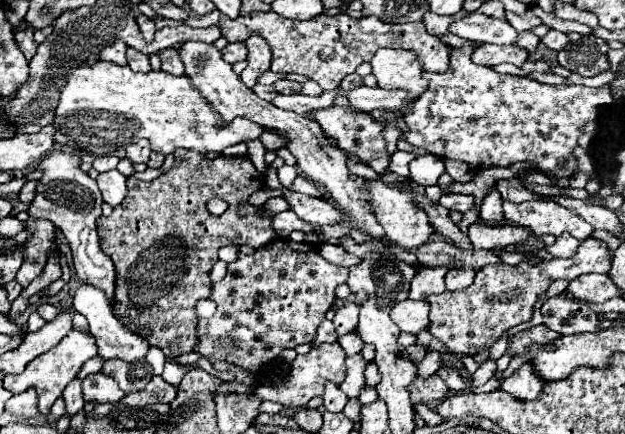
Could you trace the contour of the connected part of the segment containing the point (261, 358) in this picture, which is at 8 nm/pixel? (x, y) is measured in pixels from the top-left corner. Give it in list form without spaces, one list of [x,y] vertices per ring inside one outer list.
[[[276,237],[266,247],[256,249],[252,255],[238,253],[238,261],[228,265],[228,273],[222,281],[214,283],[212,301],[216,303],[216,313],[210,319],[198,319],[198,343],[194,347],[196,353],[206,357],[212,365],[216,361],[226,361],[238,365],[252,373],[256,373],[270,361],[278,359],[280,351],[294,349],[300,343],[310,343],[316,337],[318,325],[324,321],[326,311],[334,303],[334,289],[348,279],[348,269],[328,263],[316,245],[310,243],[294,243],[286,237]]]

